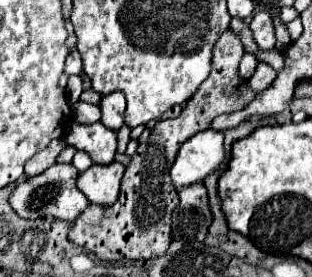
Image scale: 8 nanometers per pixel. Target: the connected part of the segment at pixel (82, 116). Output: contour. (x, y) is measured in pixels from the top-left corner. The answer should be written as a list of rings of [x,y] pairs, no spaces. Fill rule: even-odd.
[[[79,101],[73,107],[73,119],[75,121],[81,121],[81,123],[93,123],[93,121],[99,121],[101,119],[101,113],[99,113],[99,107],[97,105]]]

